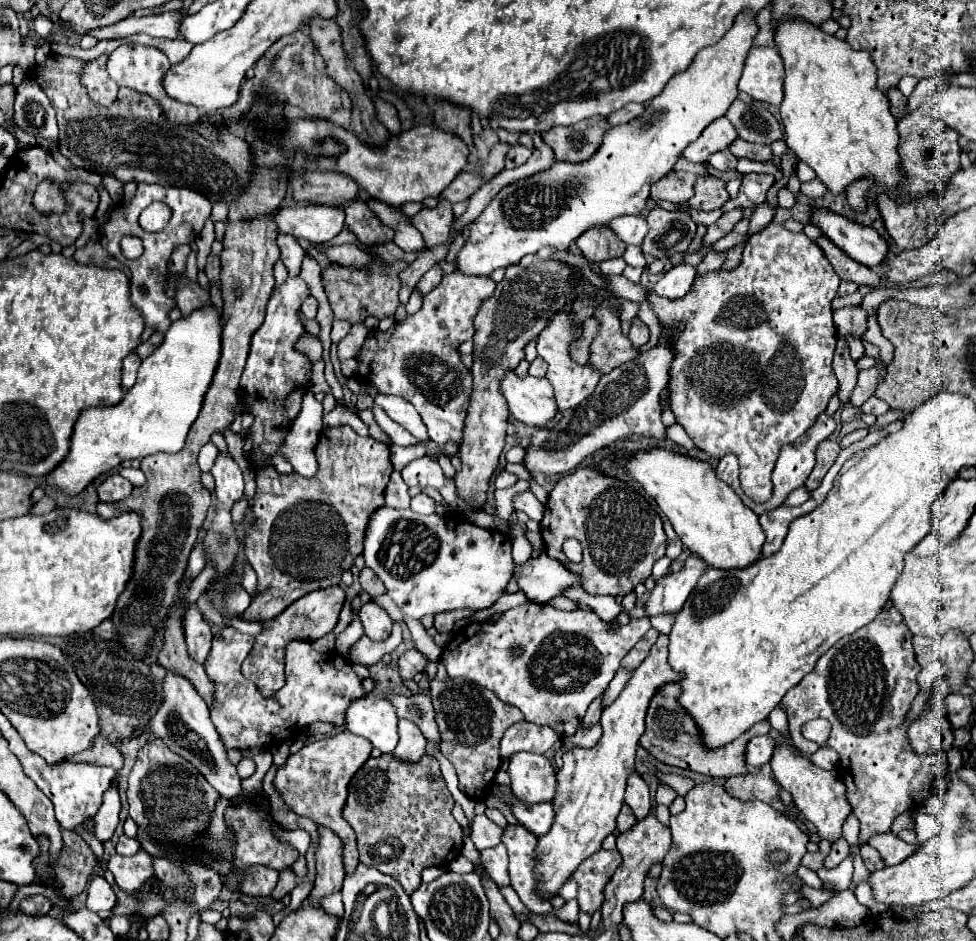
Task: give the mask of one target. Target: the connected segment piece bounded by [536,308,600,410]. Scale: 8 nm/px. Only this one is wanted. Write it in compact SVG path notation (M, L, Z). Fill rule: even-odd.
M568 308L564 312L558 312L552 320L552 324L548 324L548 328L538 336L536 344L538 344L538 356L548 364L548 372L546 372L546 378L550 380L552 388L554 388L554 396L556 396L556 402L558 402L558 408L560 410L570 410L570 408L576 408L582 400L586 400L598 380L600 380L600 372L590 368L590 366L578 366L570 356L568 356L568 346L570 342L574 342L574 336L572 336L572 322L570 322L570 314L568 314Z

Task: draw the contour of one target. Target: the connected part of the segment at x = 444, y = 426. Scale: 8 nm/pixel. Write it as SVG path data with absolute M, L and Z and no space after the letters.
M452 272L424 296L424 304L416 314L408 314L404 320L394 322L386 332L370 332L360 354L356 356L360 362L358 374L362 378L370 376L370 384L380 394L394 394L414 404L428 428L430 440L442 448L442 454L446 458L454 458L458 454L458 448L462 444L464 418L472 394L472 374L464 366L458 346L472 338L472 316L476 314L476 308L480 308L480 300L484 300L484 296L492 296L494 288L496 282L488 276L464 276L462 272Z

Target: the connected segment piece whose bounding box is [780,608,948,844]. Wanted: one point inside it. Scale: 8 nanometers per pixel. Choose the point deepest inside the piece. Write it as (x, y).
(864, 686)

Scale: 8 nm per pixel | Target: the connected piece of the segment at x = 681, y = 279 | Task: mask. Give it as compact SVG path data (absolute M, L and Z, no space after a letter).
M678 264L674 268L670 268L656 284L652 284L648 290L660 298L668 298L668 300L678 300L684 298L696 278L696 268L688 266L688 264Z

